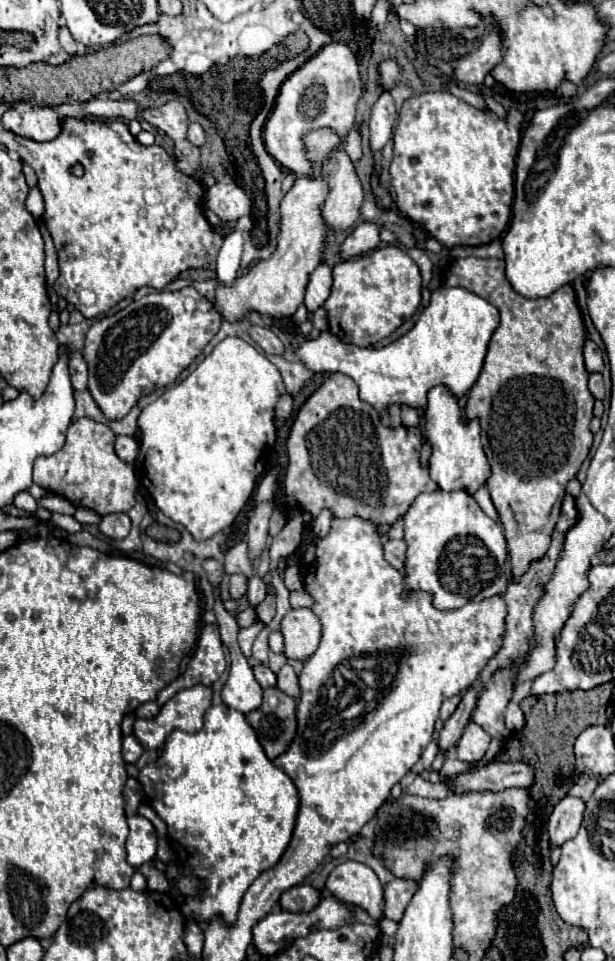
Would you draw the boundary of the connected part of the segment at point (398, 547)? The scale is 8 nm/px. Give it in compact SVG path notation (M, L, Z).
M388 539L384 543L384 559L398 571L404 571L404 553L406 553L406 543L398 539Z

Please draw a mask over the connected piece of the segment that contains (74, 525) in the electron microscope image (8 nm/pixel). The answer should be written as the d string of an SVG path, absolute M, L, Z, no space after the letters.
M52 513L51 521L54 525L57 525L57 527L64 529L69 533L74 533L82 530L82 525L77 522L73 516Z

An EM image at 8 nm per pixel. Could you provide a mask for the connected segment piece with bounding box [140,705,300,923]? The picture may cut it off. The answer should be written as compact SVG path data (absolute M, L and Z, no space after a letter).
M226 705L210 707L204 715L204 727L196 733L174 729L166 737L160 759L148 763L140 775L144 793L148 793L148 803L166 823L168 835L180 849L176 851L180 869L190 871L190 875L194 875L202 885L198 895L188 895L182 903L180 909L184 919L210 923L218 917L224 923L234 923L244 891L262 871L278 863L292 839L300 805L296 785L266 757L254 729L246 721L246 715Z

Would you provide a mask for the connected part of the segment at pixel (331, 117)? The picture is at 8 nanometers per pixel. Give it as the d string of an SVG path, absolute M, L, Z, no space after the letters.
M346 43L324 45L282 83L276 105L264 127L264 143L268 153L290 171L310 175L310 163L304 157L304 133L318 127L332 127L338 135L346 135L354 123L360 95L362 79L356 55Z

